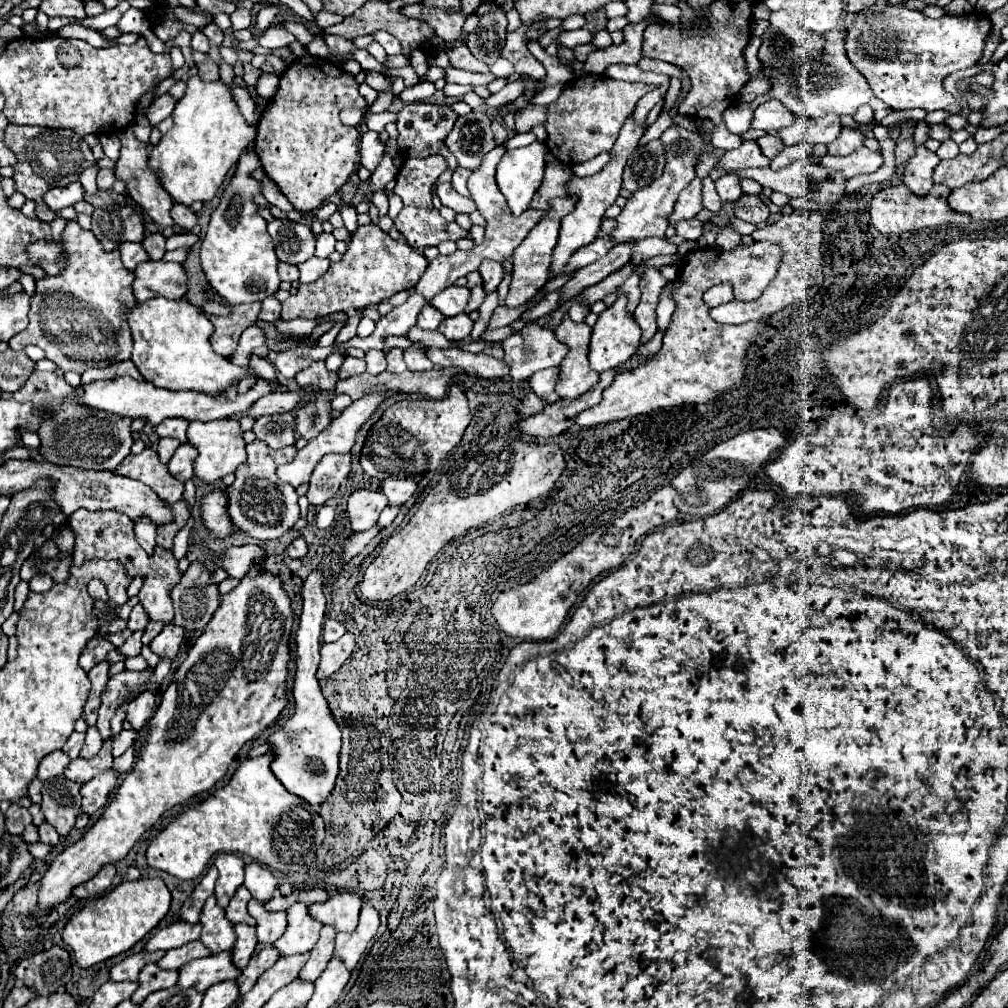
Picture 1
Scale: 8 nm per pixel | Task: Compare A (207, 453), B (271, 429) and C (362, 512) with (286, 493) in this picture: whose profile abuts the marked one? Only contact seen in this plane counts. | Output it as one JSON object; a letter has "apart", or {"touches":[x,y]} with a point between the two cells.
{"A":{"touches":[245,459]},"B":{"touches":[271,447]},"C":"apart"}

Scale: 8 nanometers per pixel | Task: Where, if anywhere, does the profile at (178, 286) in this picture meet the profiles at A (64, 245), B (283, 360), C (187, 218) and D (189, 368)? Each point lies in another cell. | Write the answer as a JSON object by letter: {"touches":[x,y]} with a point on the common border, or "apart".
{"A":{"touches":[131,288]},"B":"apart","C":"apart","D":{"touches":[159,296]}}

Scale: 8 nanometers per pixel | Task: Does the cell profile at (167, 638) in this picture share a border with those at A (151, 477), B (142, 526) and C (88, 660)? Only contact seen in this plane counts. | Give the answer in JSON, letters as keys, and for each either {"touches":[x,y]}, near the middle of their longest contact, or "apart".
{"A":"apart","B":"apart","C":"apart"}

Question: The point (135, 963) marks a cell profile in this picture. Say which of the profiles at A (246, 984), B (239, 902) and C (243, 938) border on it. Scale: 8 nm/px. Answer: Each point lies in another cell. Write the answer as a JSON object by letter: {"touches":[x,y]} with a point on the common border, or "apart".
{"A":"apart","B":"apart","C":"apart"}

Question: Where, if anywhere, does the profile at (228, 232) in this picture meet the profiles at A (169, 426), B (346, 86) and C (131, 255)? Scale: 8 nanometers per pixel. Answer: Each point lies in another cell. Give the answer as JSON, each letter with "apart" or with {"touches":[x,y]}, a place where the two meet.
{"A":"apart","B":{"touches":[258,159]},"C":"apart"}

